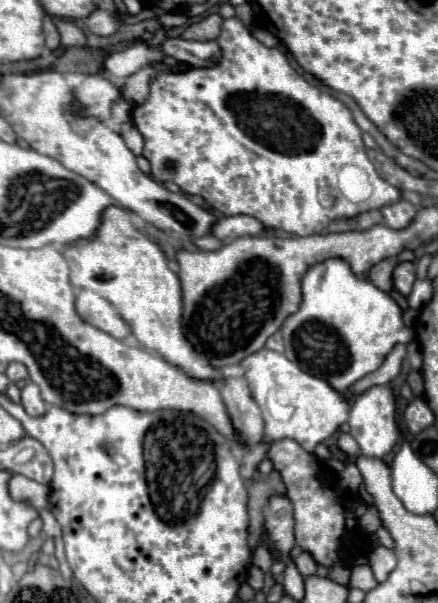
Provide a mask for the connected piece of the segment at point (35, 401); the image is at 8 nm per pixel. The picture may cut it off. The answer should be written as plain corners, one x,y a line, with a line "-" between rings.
28,381
26,387
22,389
22,407
26,409
28,415
36,415
36,417
44,415
46,409
48,409
48,405
44,403
44,399
40,397
38,385
32,383
32,381

